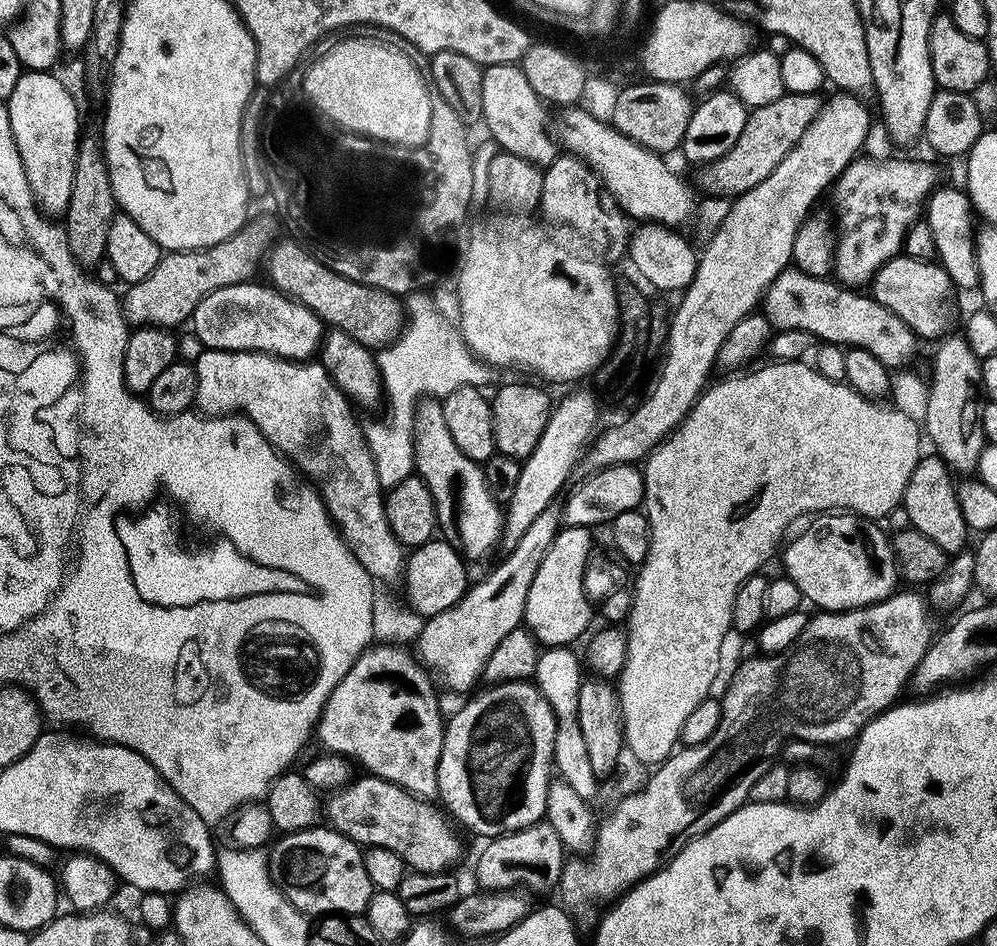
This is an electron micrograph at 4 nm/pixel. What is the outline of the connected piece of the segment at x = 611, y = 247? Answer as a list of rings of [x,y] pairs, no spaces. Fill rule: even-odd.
[[[571,154],[557,155],[556,160],[547,165],[543,173],[539,207],[541,214],[552,222],[568,224],[586,232],[601,257],[606,256],[610,260],[620,255],[623,257],[631,241],[630,220],[609,194],[600,177],[583,160]]]

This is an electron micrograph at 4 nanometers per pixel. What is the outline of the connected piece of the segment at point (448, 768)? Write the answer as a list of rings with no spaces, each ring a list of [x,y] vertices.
[[[504,681],[484,688],[453,717],[450,716],[445,723],[442,754],[439,756],[439,766],[436,768],[436,786],[439,799],[442,798],[445,804],[443,804],[443,807],[458,824],[460,822],[474,833],[484,835],[484,838],[493,838],[530,827],[545,817],[546,798],[548,797],[549,786],[554,772],[554,750],[558,724],[552,706],[545,696],[541,694],[538,686],[531,681]]]

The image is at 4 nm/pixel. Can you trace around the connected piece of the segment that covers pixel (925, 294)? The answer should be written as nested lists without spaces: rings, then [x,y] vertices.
[[[907,254],[887,260],[870,281],[872,299],[886,306],[886,310],[898,314],[898,318],[902,318],[902,322],[906,322],[917,337],[924,339],[925,336],[931,342],[939,341],[953,331],[952,319],[956,316],[956,308],[952,305],[952,292],[952,279],[939,263]]]

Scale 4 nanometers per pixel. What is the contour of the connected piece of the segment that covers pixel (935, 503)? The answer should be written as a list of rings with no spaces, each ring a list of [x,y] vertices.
[[[935,454],[921,455],[920,461],[914,466],[914,470],[908,479],[908,485],[904,491],[902,501],[903,511],[908,511],[911,527],[917,528],[926,538],[938,542],[942,550],[949,554],[963,551],[970,537],[968,523],[960,512],[960,502],[957,489],[952,488],[953,473],[947,464]]]

